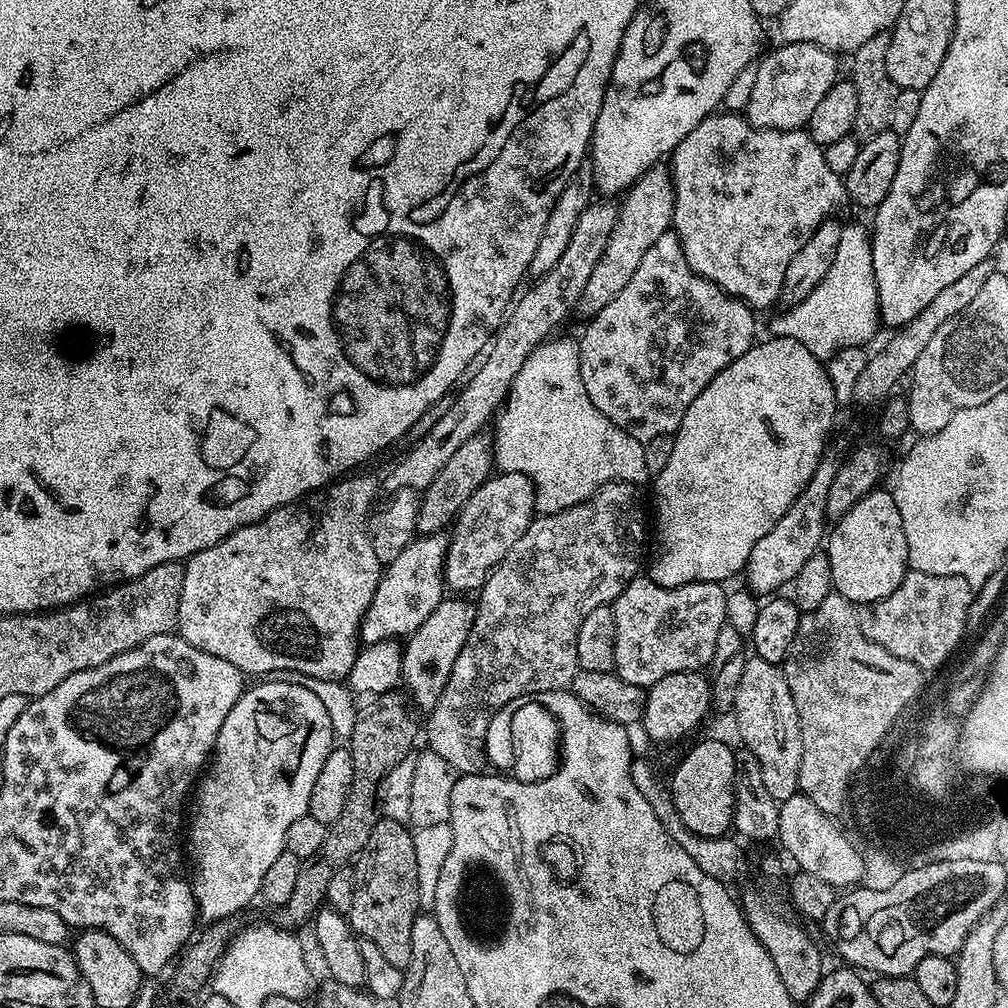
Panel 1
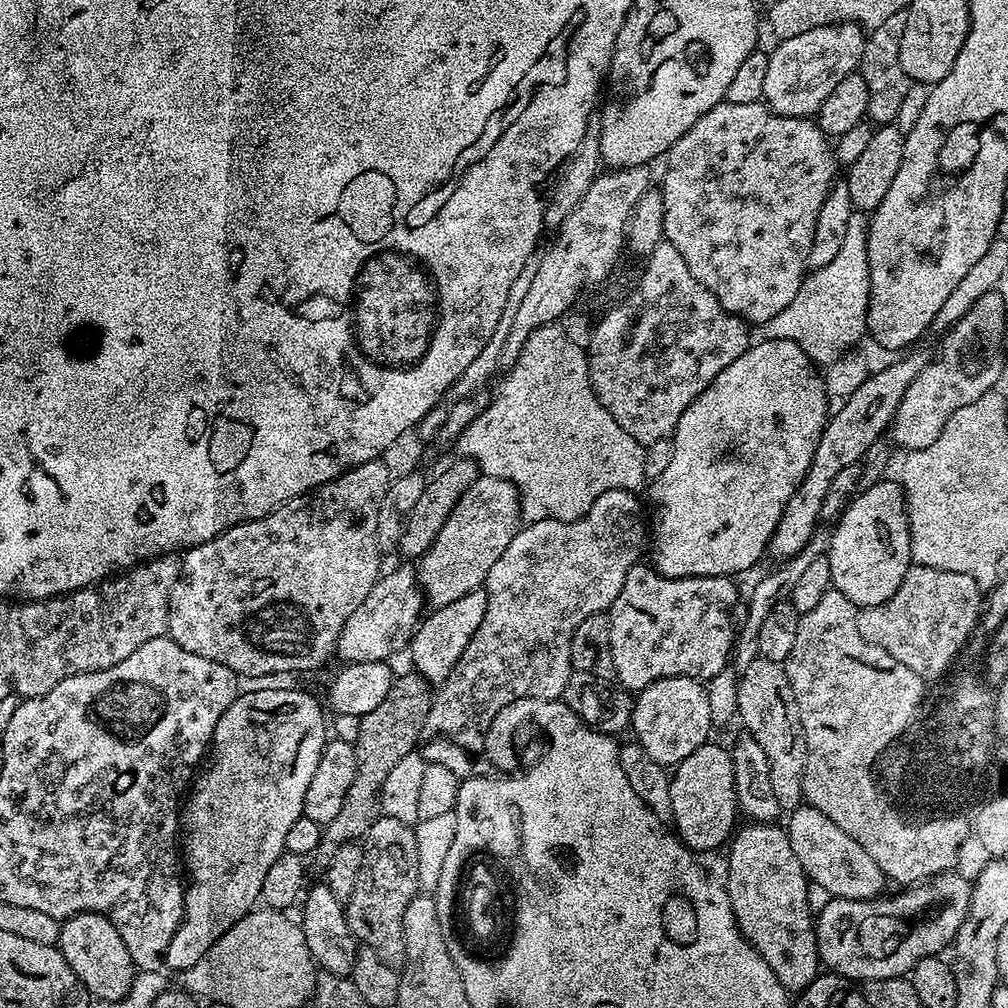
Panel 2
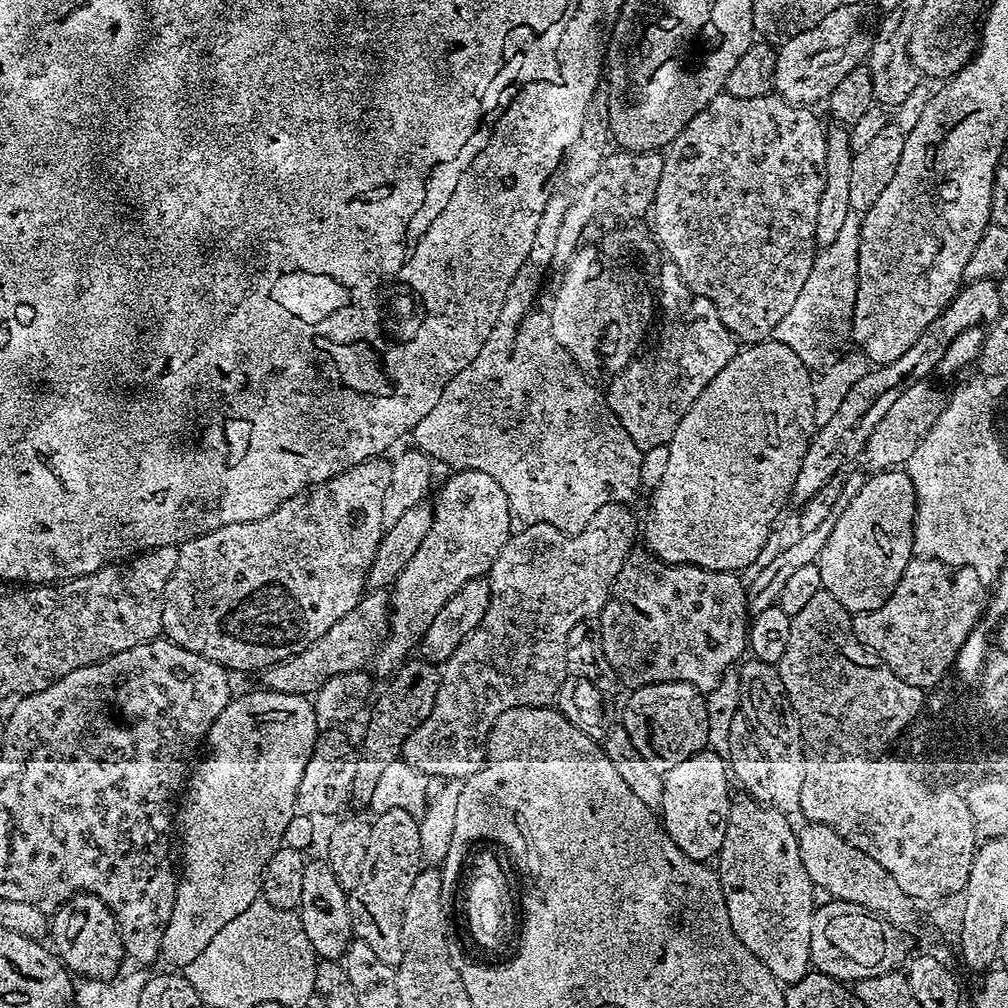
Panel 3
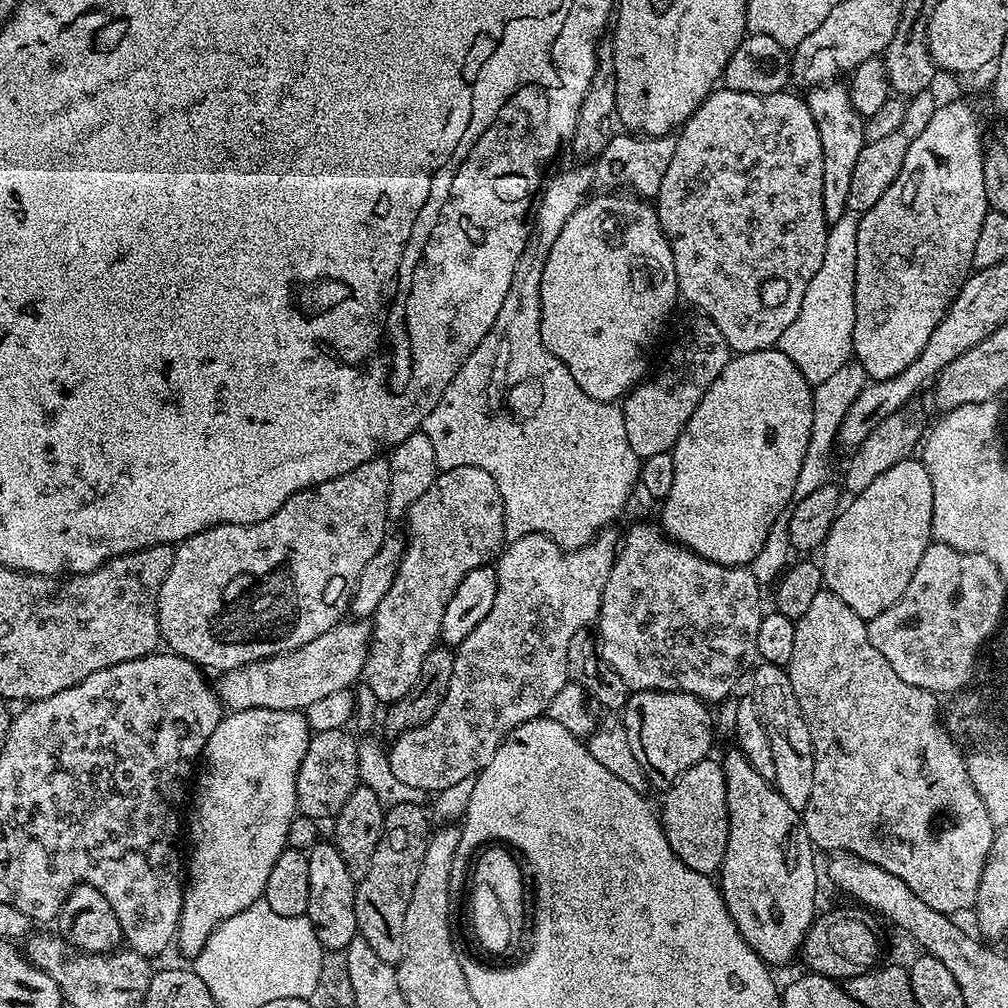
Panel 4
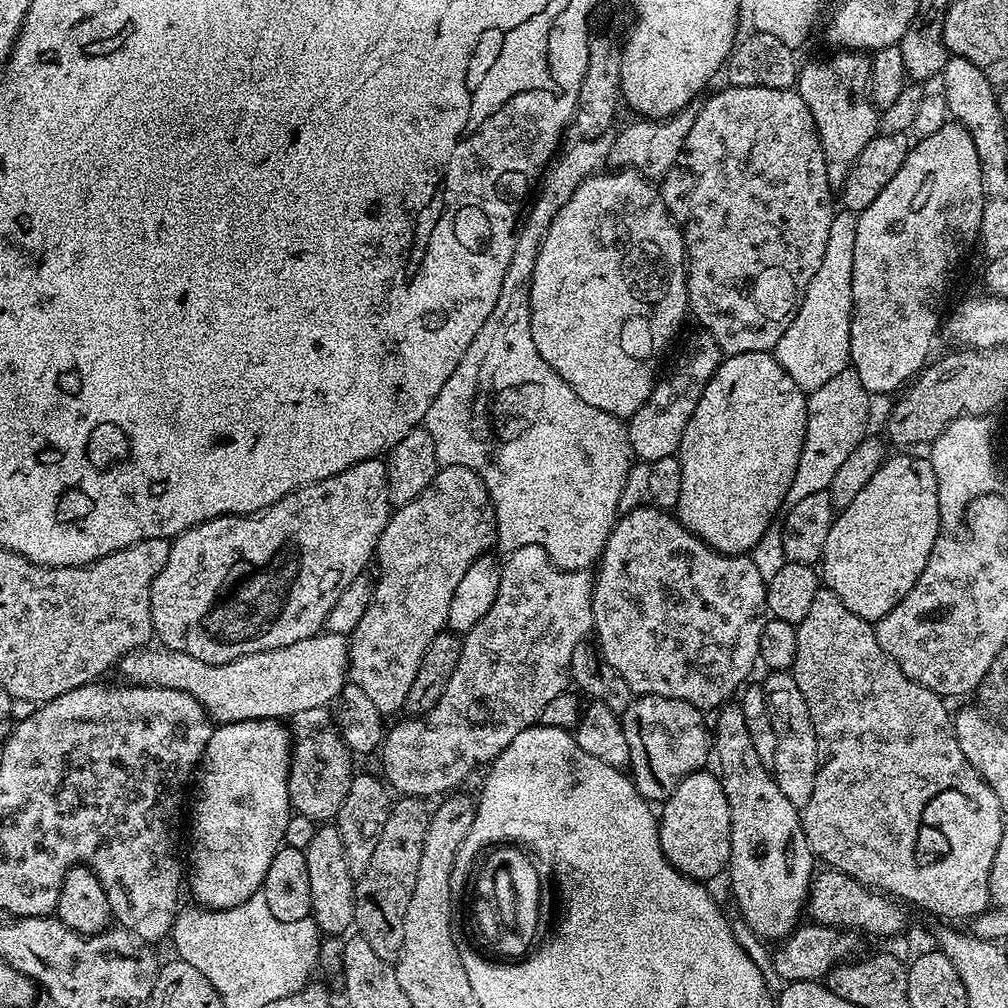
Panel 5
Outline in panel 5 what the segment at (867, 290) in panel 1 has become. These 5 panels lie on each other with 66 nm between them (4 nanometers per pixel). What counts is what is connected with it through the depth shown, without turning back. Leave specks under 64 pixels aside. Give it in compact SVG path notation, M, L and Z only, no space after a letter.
M840 210L830 222L830 238L826 238L826 254L818 274L810 278L798 314L786 326L786 334L778 338L774 355L776 361L794 378L806 394L826 386L830 378L842 374L850 366L850 326L852 325L852 271L854 270L854 234L857 213Z

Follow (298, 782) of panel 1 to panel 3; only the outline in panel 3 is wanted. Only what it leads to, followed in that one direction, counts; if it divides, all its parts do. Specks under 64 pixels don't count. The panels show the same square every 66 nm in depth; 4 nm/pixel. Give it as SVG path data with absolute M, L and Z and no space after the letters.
M271 690L259 691L260 692L248 692L245 696L237 695L235 698L228 701L226 710L222 710L222 714L218 714L218 718L210 726L210 730L206 737L208 760L202 761L200 769L198 769L197 772L195 769L195 771L191 773L190 779L186 785L186 791L182 796L182 807L177 811L174 817L174 828L178 833L179 843L180 840L184 843L184 868L182 864L182 875L179 877L176 886L176 905L174 906L174 914L168 923L161 951L163 959L165 961L168 959L169 962L173 964L169 965L176 970L187 969L188 965L193 964L193 962L202 954L202 950L206 950L206 946L210 946L210 942L213 938L215 938L231 920L237 920L238 917L261 895L262 881L266 866L272 860L272 855L274 855L274 853L283 845L286 826L290 826L290 818L297 815L296 791L298 790L298 784L302 782L306 764L318 739L318 731L316 732L318 717L315 710L312 709L312 700L309 699L307 695L273 692Z

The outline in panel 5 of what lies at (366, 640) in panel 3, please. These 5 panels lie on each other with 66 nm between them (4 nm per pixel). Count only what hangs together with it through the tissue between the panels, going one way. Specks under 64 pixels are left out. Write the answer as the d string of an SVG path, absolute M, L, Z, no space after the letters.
M329 631L305 640L299 640L290 646L282 646L278 650L266 650L258 654L250 654L225 664L198 662L198 658L190 658L190 654L182 654L181 652L148 651L130 652L120 661L118 668L119 671L124 671L123 679L128 682L153 684L159 688L177 688L183 692L188 692L208 711L209 717L220 724L233 724L243 720L283 721L302 710L314 710L331 705L331 700L335 696L337 699L343 693L344 685L349 679L349 637L339 636Z

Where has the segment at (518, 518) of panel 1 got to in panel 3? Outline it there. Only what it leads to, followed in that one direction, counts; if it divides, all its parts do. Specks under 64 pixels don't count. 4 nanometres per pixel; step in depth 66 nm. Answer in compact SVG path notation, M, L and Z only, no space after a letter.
M465 468L453 471L451 475L440 497L434 500L430 534L426 534L422 546L418 546L418 554L410 558L410 566L402 570L390 592L394 615L390 620L386 652L388 648L392 660L402 659L415 644L417 647L423 641L442 606L446 606L466 582L487 577L494 558L498 558L502 546L506 546L508 537L514 532L506 490L502 490L490 474Z

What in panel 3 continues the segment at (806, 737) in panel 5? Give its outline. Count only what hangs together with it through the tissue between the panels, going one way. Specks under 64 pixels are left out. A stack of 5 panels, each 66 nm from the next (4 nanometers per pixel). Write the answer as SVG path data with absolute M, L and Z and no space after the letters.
M749 659L749 664L743 665L742 673L743 683L746 685L747 703L752 703L751 719L754 721L754 727L760 737L760 743L764 745L766 754L770 758L770 766L774 766L774 786L776 787L775 803L783 811L789 814L800 812L800 799L806 778L810 771L810 752L806 747L806 737L804 735L804 725L800 723L800 714L792 704L792 697L788 695L788 684L780 677L780 668L774 664L767 664L761 660Z

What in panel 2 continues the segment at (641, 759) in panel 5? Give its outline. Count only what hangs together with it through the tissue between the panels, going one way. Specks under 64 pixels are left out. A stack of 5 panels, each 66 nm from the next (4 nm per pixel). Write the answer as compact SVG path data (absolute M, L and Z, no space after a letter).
M689 676L658 678L650 686L639 689L632 706L632 722L635 743L644 748L654 762L663 766L682 763L694 750L709 743L714 723L710 712L708 689L701 681Z

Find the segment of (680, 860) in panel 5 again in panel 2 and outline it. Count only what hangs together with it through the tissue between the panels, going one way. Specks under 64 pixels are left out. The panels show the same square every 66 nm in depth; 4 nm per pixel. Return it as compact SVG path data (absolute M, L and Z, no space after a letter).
M715 742L703 744L690 758L675 765L670 777L672 824L676 835L696 854L708 852L719 844L727 845L738 817L731 751L727 747L719 748Z

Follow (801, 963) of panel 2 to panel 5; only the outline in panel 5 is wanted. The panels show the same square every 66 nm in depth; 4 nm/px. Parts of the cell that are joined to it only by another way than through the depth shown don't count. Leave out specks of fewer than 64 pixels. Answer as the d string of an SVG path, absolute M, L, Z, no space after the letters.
M739 703L723 705L715 716L714 760L720 763L720 784L730 806L730 858L726 877L732 883L732 896L749 930L764 940L780 942L791 936L801 923L800 911L805 911L814 879L814 857L804 833L802 812L778 790L776 777L769 768L762 766Z

